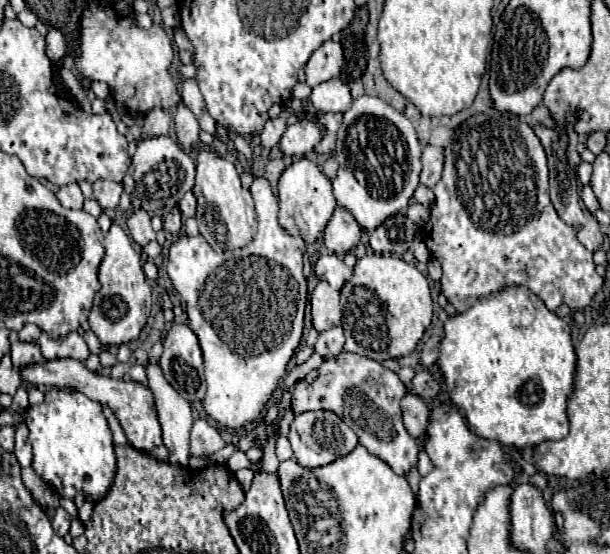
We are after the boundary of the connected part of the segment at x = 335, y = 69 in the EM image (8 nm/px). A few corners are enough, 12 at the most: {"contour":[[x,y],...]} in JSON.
{"contour":[[324,42],[306,64],[310,88],[341,74],[340,42]]}

